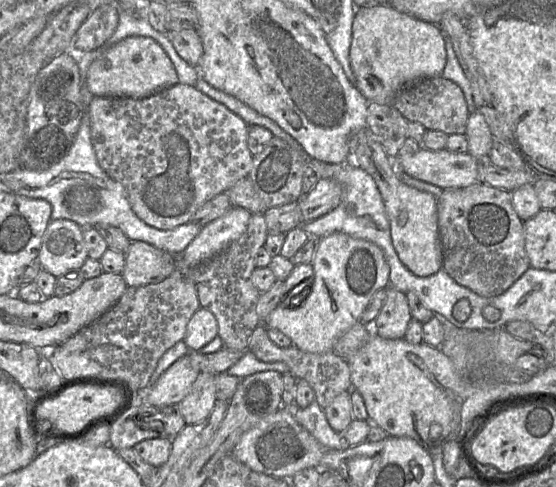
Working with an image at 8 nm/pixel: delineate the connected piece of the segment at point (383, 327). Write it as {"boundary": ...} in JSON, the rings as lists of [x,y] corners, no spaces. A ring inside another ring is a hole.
{"boundary":[[[388,286],[386,300],[376,317],[372,330],[383,339],[403,339],[413,320],[406,295]]]}

